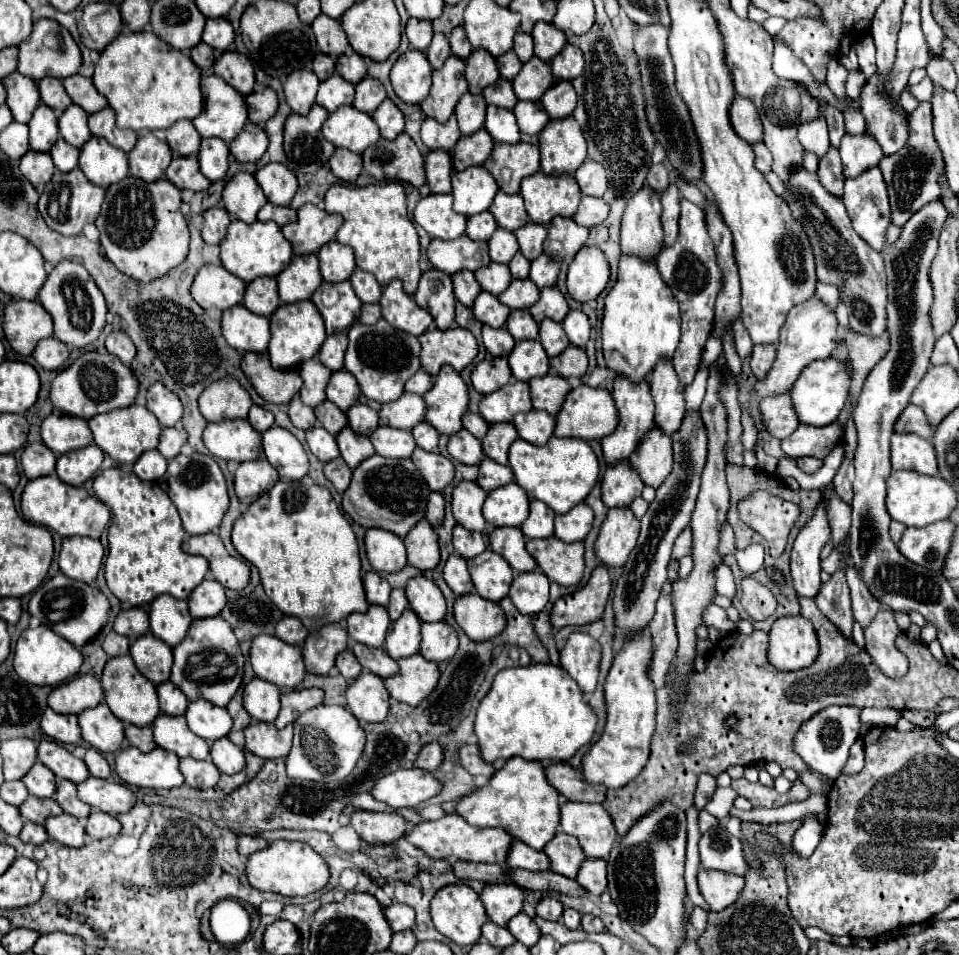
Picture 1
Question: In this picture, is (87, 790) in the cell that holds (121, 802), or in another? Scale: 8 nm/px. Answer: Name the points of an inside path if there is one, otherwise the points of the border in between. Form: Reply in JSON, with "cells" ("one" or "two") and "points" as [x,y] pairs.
{"cells":"one","points":[[105,793]]}

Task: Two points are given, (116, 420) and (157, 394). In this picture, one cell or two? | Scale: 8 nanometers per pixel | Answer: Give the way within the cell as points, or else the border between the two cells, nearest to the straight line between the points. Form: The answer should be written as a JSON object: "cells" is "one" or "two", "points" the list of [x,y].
{"cells":"two","points":[[145,406],[148,408],[148,411],[150,411],[151,414],[154,414],[154,417],[158,419],[161,426]]}

